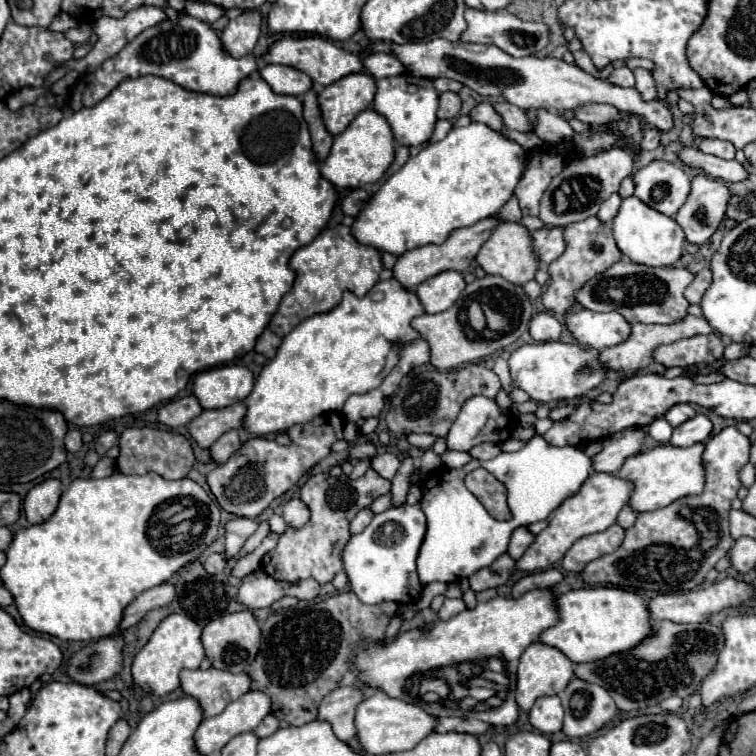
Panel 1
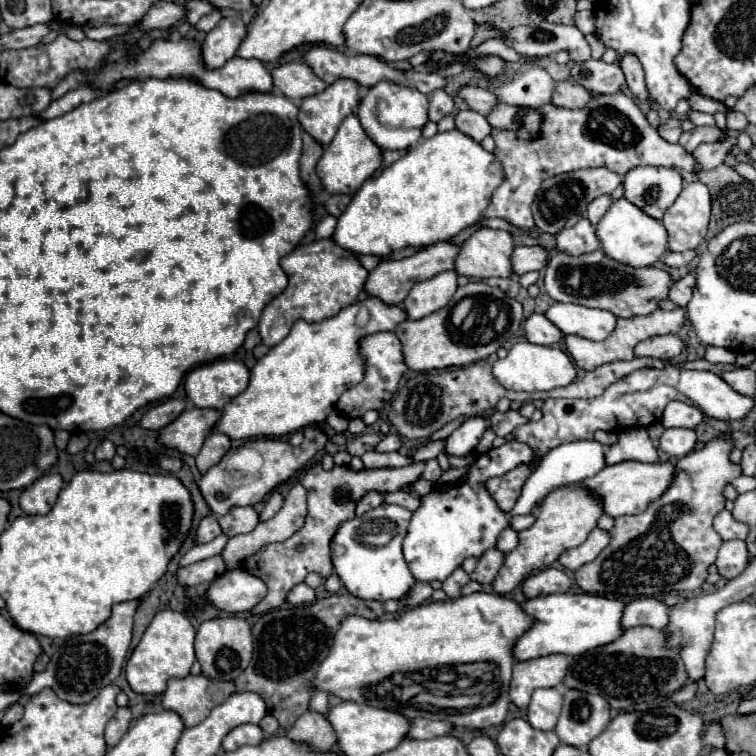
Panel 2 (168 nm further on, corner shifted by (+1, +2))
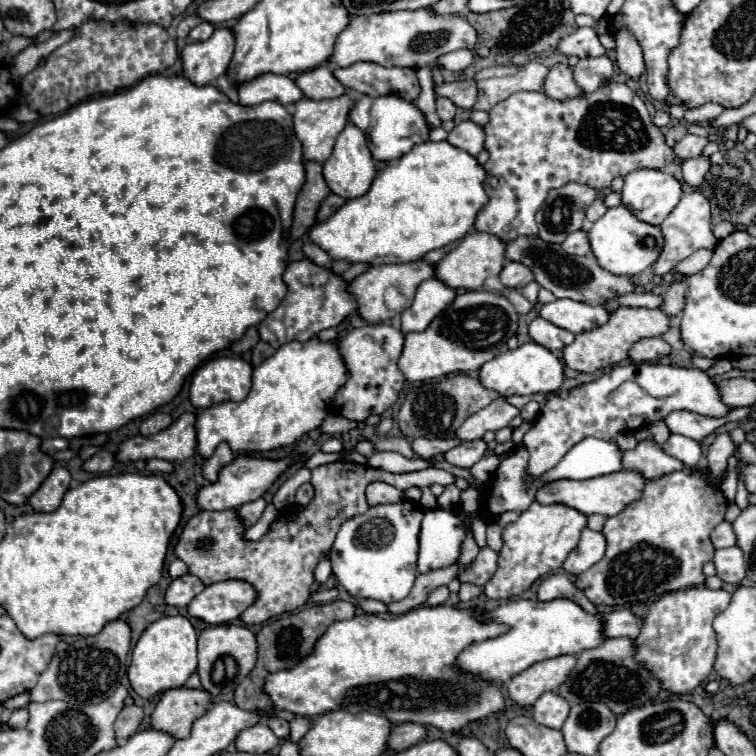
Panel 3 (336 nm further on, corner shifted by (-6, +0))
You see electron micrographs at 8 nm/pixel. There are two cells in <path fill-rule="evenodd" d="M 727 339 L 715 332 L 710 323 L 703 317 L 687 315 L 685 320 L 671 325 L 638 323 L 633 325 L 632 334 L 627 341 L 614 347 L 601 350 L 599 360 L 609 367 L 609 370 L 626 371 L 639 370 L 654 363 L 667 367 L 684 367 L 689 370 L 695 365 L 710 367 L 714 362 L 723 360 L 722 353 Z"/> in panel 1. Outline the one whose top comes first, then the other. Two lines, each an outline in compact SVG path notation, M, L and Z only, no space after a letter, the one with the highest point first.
M687 315L685 320L671 325L638 323L633 325L632 334L630 334L627 341L624 341L619 345L614 345L614 347L608 347L608 349L601 350L599 360L601 363L605 363L606 366L609 367L609 370L618 372L634 369L639 370L655 363L654 353L658 347L680 341L680 339L687 337L709 335L710 333L715 333L715 329L706 321L704 316L695 317L694 315Z
M717 332L695 335L658 347L654 353L654 362L664 368L678 366L686 370L692 365L710 367L714 362L723 360L726 344L727 339Z

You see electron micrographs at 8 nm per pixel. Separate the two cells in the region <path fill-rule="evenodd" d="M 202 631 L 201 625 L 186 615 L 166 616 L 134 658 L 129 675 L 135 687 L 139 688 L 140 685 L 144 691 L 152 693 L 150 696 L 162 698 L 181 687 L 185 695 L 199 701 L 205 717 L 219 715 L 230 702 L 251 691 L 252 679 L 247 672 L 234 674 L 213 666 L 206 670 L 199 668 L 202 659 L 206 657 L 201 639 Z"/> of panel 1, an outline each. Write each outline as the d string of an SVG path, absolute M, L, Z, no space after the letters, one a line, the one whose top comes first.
M169 614L162 620L154 633L152 633L148 643L136 654L131 666L131 680L135 687L142 687L144 691L150 691L152 697L162 697L169 695L181 687L180 672L184 669L198 669L202 659L206 657L206 650L202 645L201 625L186 615Z
M216 667L184 669L180 672L181 689L202 705L205 717L219 715L230 702L251 691L252 679L247 672L230 673Z

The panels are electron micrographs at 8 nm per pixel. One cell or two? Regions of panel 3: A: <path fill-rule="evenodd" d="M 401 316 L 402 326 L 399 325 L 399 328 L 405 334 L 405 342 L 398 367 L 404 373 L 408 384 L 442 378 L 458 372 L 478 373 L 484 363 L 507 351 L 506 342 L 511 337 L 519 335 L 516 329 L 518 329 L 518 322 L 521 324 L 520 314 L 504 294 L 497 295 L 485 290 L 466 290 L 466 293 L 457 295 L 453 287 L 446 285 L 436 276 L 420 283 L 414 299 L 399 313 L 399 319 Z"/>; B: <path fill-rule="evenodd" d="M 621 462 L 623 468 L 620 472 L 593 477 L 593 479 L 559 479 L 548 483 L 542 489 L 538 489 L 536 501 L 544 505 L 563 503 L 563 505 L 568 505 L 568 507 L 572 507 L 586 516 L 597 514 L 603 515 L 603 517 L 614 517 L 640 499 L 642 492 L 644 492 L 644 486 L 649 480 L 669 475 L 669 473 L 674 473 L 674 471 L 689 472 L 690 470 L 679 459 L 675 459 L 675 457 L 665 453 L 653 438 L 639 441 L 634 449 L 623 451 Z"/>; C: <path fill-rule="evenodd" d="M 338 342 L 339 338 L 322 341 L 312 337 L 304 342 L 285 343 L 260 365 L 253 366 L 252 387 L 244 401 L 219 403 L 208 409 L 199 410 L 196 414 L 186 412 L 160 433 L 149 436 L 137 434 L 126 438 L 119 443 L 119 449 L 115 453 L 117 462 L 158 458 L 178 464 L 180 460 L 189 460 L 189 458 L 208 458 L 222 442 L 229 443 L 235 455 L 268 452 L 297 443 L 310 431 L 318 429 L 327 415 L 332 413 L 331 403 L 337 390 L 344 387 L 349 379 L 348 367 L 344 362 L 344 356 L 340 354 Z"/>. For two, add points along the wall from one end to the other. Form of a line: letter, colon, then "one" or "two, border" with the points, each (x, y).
A: two, border (457, 295), (423, 330), (411, 331), (405, 334)
B: two, border (622, 468), (638, 470), (649, 479)
C: two, border (196, 413), (195, 439), (198, 456)

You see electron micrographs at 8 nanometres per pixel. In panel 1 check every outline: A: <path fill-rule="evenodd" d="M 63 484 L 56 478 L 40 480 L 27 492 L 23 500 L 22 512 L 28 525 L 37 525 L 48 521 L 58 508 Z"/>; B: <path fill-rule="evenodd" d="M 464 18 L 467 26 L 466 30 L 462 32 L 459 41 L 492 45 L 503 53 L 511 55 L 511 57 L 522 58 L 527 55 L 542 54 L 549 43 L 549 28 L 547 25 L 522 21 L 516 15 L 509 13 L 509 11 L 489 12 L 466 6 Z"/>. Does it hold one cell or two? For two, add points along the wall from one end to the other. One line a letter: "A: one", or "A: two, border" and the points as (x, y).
A: one
B: one

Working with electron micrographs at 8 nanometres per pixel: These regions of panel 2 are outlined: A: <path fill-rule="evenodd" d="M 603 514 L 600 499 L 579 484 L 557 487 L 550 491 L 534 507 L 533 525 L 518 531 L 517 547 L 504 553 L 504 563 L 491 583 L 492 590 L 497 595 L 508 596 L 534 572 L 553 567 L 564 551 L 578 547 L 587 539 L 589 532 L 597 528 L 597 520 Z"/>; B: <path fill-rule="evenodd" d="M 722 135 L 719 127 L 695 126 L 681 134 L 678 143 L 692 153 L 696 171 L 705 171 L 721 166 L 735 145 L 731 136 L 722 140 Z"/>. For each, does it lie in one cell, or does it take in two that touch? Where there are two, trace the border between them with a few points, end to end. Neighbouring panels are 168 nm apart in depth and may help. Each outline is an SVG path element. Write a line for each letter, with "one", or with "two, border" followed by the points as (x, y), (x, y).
A: one
B: two, border (720, 140), (703, 142), (692, 152)

